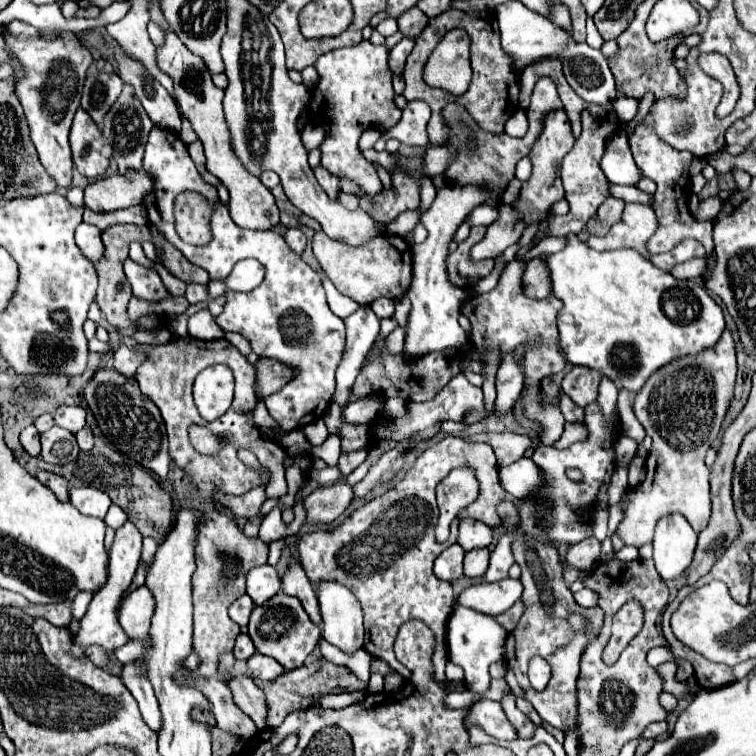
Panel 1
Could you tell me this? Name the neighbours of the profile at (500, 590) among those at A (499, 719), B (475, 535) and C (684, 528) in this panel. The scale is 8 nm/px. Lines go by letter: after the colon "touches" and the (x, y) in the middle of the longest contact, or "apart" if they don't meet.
A: apart
B: apart
C: apart

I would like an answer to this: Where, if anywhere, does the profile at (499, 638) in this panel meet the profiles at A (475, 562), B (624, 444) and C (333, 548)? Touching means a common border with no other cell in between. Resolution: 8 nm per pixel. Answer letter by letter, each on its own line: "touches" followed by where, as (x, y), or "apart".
A: apart
B: apart
C: touches (445, 632)

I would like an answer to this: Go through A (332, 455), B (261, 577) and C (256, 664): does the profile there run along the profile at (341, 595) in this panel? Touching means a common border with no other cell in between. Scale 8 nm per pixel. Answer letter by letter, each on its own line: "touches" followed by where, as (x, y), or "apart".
A: apart
B: apart
C: apart

